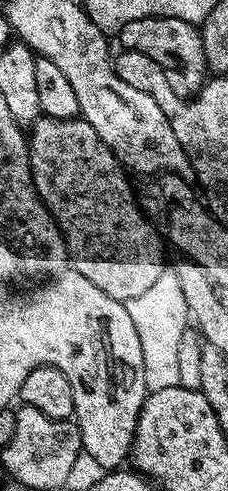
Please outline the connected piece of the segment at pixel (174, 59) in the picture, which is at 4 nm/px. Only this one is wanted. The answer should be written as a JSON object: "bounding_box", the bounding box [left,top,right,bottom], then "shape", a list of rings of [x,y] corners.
{"bounding_box":[116,17,208,97],"shape":[[[140,17],[140,21],[128,21],[128,25],[124,25],[124,29],[118,31],[116,39],[117,42],[122,42],[121,46],[127,51],[139,51],[144,53],[144,57],[152,57],[152,61],[156,61],[156,65],[160,65],[160,69],[164,69],[164,73],[168,77],[168,85],[172,85],[172,89],[177,95],[183,97],[197,95],[208,78],[201,30],[188,21],[180,21],[180,17]]]}

